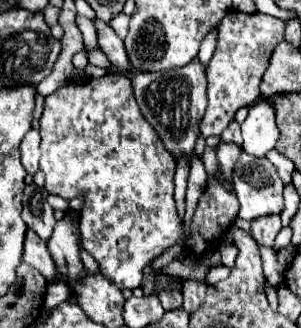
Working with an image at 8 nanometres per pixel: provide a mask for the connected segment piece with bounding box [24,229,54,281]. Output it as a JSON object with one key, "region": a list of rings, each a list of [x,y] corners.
{"region":[[[26,231],[26,239],[24,239],[24,263],[36,267],[48,281],[54,275],[54,261],[46,249],[46,243],[32,231]]]}

